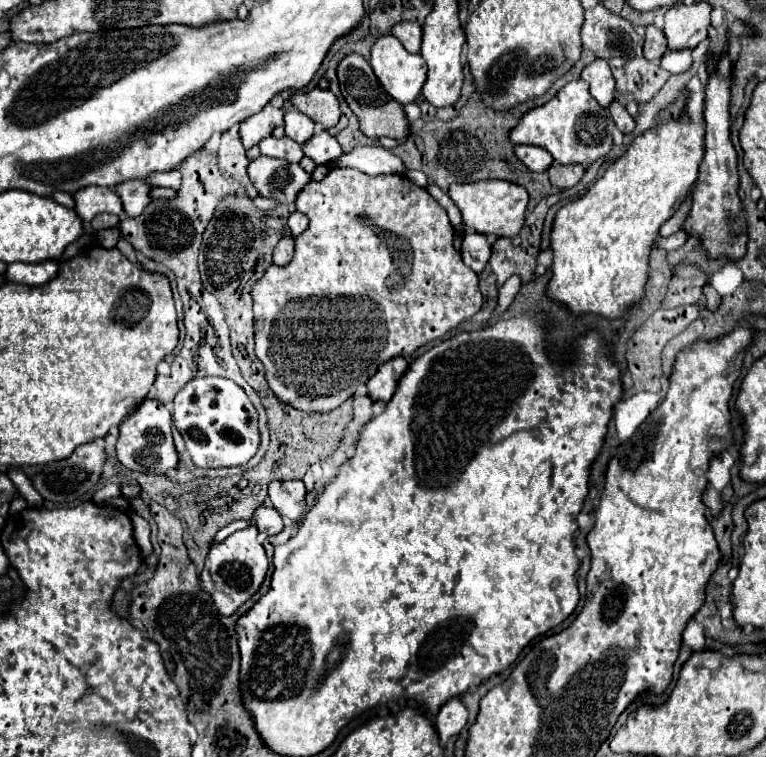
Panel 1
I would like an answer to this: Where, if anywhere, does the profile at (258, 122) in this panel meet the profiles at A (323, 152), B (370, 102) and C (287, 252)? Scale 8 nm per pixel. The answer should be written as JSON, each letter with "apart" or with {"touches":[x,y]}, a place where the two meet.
{"A":"apart","B":"apart","C":"apart"}

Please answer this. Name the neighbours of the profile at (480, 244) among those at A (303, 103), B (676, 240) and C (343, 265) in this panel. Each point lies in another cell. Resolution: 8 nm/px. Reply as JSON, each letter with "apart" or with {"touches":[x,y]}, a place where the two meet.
{"A":"apart","B":"apart","C":{"touches":[467,266]}}

